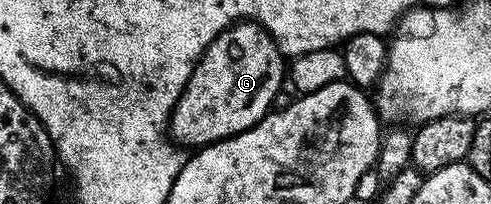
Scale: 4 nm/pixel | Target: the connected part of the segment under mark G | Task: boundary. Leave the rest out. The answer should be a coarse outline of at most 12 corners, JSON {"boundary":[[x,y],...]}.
{"boundary":[[257,22],[206,47],[168,132],[205,146],[271,111],[288,64]]}

